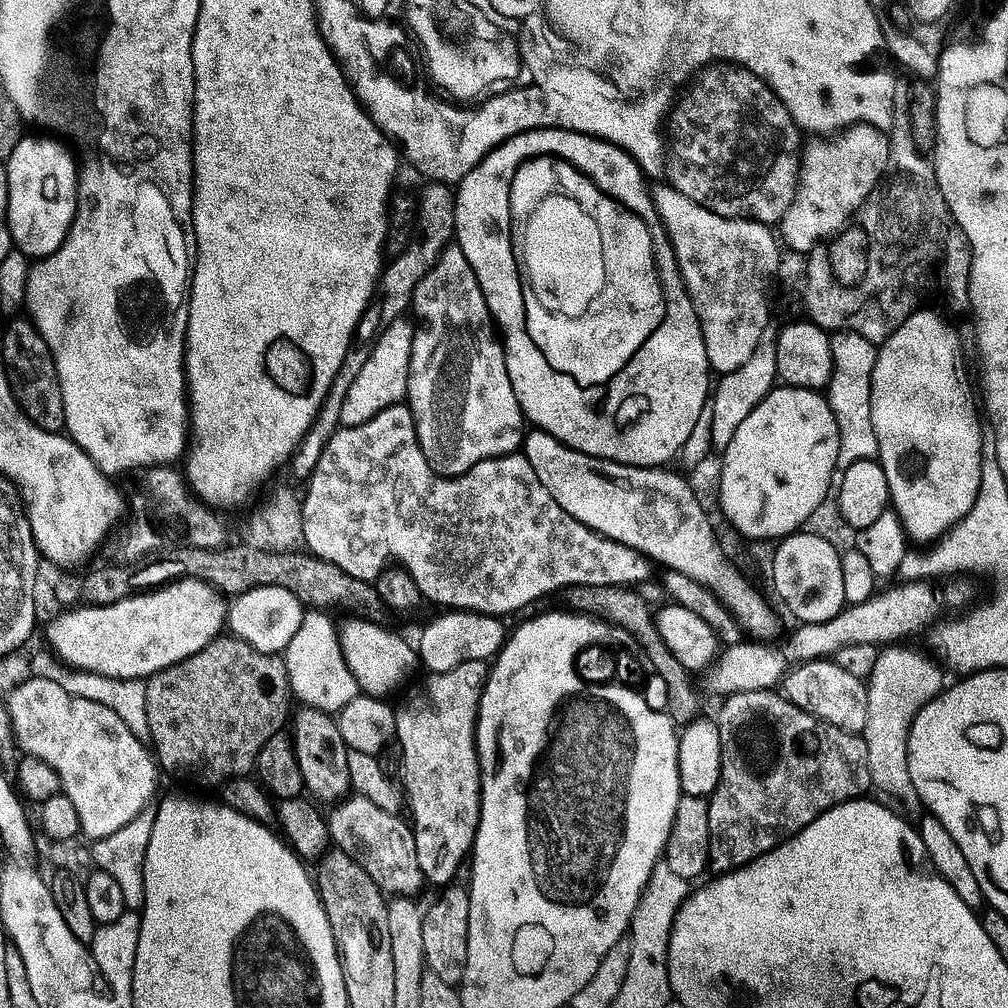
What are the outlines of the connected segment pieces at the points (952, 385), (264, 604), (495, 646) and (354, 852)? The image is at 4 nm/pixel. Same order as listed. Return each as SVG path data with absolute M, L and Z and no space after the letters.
M921 310L916 313L915 316L910 317L901 328L898 329L896 333L888 339L885 344L879 349L878 355L876 357L876 368L872 371L872 433L878 438L880 443L880 454L879 462L880 465L886 470L886 478L892 482L890 486L890 494L892 495L892 508L895 513L899 516L901 526L907 532L907 538L909 541L915 542L917 540L920 544L928 544L927 546L935 545L937 542L944 539L947 536L949 530L954 526L958 526L958 522L962 522L962 518L966 518L966 514L970 514L970 510L974 508L974 502L977 501L978 490L982 484L982 458L984 457L984 446L986 443L986 437L984 437L984 432L980 429L980 416L982 420L982 412L976 409L976 396L972 393L972 380L968 377L968 356L964 353L964 340L943 320L940 316L935 316L934 313L928 312L929 310Z
M266 586L250 590L231 601L226 628L233 637L248 643L254 650L264 655L280 656L287 653L290 642L294 634L298 634L305 615L305 605L301 604L300 599L294 594L290 594L290 590Z
M448 610L437 620L432 620L424 628L418 643L418 656L429 669L429 673L449 672L466 662L488 662L499 656L506 643L503 619L495 616L482 616L479 612Z
M359 794L339 801L333 808L336 809L326 816L331 843L362 866L383 893L393 897L419 897L420 887L425 887L426 881L418 866L416 838L409 821L386 810L378 810L374 802Z

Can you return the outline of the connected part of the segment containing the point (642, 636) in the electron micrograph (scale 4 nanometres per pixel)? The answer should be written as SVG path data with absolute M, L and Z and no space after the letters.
M578 586L577 588L567 589L563 593L562 598L568 604L567 607L573 612L579 612L581 616L595 616L597 621L604 624L612 624L615 628L624 628L626 634L630 634L630 638L634 638L637 649L642 653L646 659L652 663L652 668L656 671L658 679L664 683L664 688L668 691L668 705L666 711L672 717L673 722L677 726L687 726L701 719L702 712L700 712L700 692L696 689L693 673L686 670L686 666L682 666L682 662L678 662L678 658L674 658L674 653L671 652L670 646L666 646L666 642L662 640L662 634L656 625L656 612L651 608L642 597L639 596L637 589L632 586L625 586L619 588L618 586Z

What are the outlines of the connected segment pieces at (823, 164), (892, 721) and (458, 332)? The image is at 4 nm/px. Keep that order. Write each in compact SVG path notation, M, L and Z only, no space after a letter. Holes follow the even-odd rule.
M858 124L835 138L816 138L811 142L802 152L799 194L782 225L783 243L796 252L812 252L819 244L835 241L853 223L852 215L857 215L879 189L892 153L891 139L868 124Z
M889 645L874 662L867 679L867 720L863 730L869 755L870 776L873 787L904 804L910 810L920 810L920 795L914 789L910 777L908 740L913 719L921 710L936 700L945 691L943 667L933 658L904 648L908 646Z
M453 246L444 251L442 258L438 258L438 266L422 278L416 297L412 299L411 311L414 313L416 337L414 354L410 358L406 404L412 409L418 442L433 470L440 476L461 476L474 470L478 462L519 453L526 435L524 412L510 382L504 345L492 319L486 294L460 247ZM484 419L499 422L498 428L483 428Z

